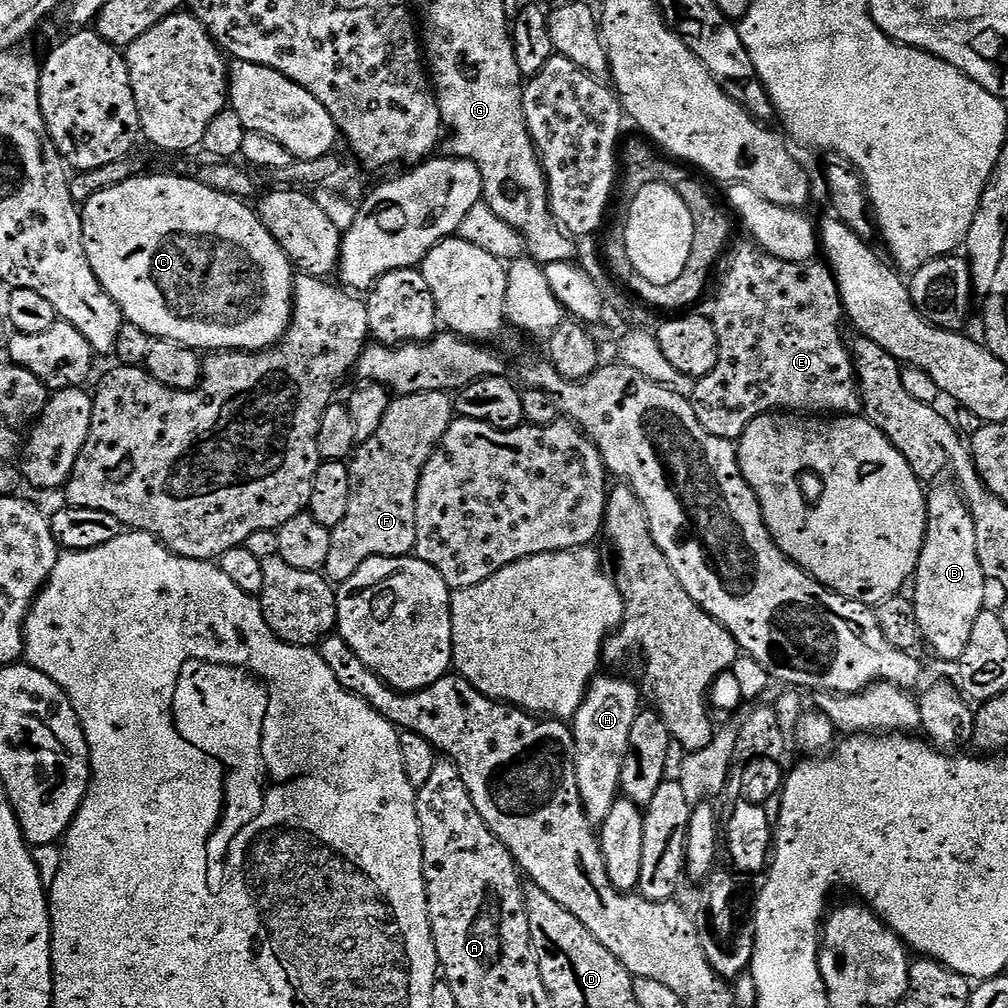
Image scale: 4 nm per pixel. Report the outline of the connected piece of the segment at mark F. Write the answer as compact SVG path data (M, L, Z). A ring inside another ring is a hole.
M419 392L409 396L397 395L382 418L382 426L374 430L370 439L355 449L350 460L350 506L346 518L331 529L330 554L322 569L323 575L333 585L346 582L366 562L375 556L406 556L416 546L416 495L418 482L432 451L446 434L454 419L454 400L446 392Z

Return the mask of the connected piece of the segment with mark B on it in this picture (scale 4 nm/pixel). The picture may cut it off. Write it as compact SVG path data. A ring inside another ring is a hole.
M944 482L933 483L926 492L928 529L911 585L910 599L919 635L928 639L929 646L942 659L956 662L966 650L966 642L970 642L970 630L978 614L985 611L986 577L982 562L978 562L978 534L964 495L955 483L940 483Z

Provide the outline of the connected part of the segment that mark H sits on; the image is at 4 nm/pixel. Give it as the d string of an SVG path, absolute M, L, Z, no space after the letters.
M597 674L588 685L582 706L578 706L576 715L570 720L578 790L584 813L593 822L605 820L618 799L620 775L630 756L630 730L634 718L642 710L641 689L637 688L628 680Z

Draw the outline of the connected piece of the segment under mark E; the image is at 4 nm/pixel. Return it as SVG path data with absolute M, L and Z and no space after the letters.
M747 243L733 254L732 265L710 311L720 349L716 368L695 381L698 422L702 422L710 434L736 442L754 418L777 410L807 410L812 414L859 413L862 408L860 382L856 379L853 353L849 345L848 348L844 345L846 317L835 274L827 263L788 264L755 243Z

